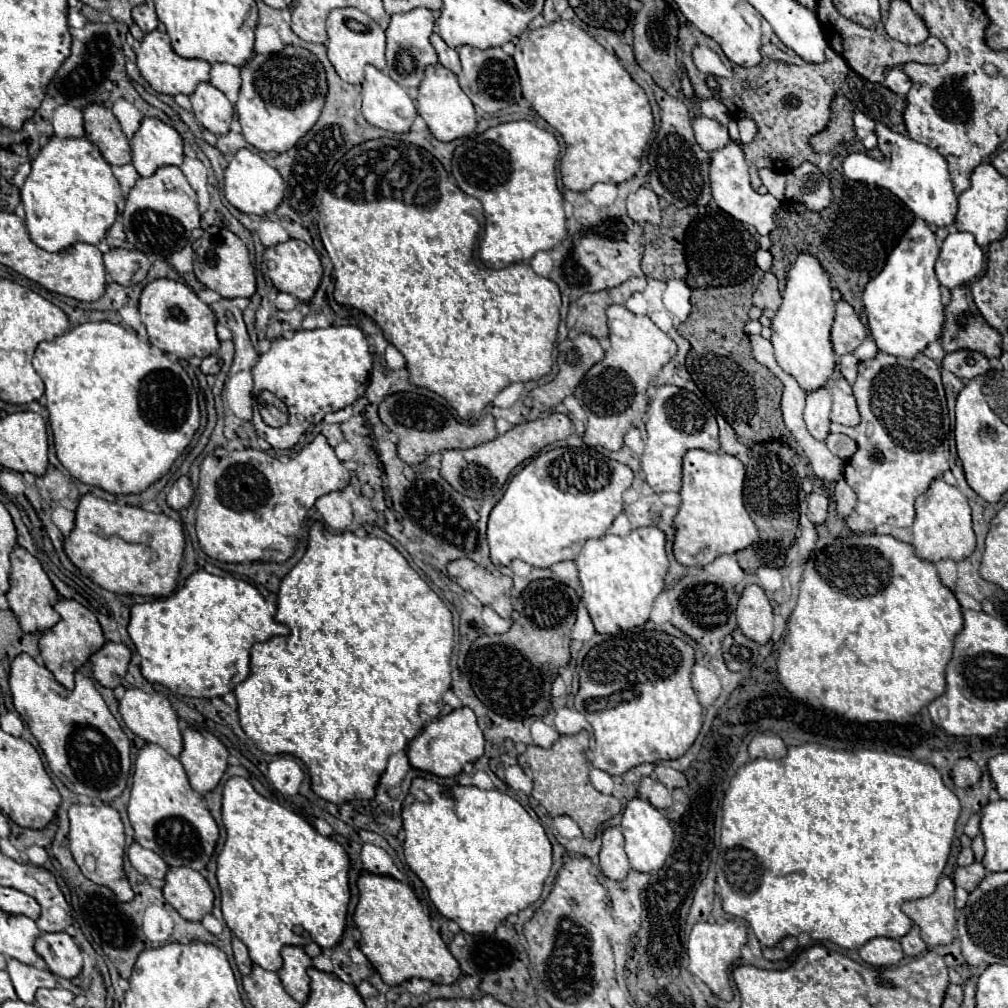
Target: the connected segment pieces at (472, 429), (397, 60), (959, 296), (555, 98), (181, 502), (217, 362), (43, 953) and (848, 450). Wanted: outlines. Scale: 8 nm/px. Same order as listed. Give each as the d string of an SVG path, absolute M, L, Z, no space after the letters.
M431 390L399 392L399 394L387 396L379 404L379 418L399 438L397 452L399 452L399 458L407 464L421 464L427 460L429 454L443 452L449 448L473 448L497 436L495 418L491 414L487 414L485 420L475 426L465 426L453 418L451 410L445 406L445 400L437 398L437 394Z
M415 8L411 12L391 16L391 24L385 30L385 34L387 34L387 52L385 52L387 68L385 68L385 74L389 74L399 86L403 86L403 88L419 86L419 82L423 80L423 70L429 64L437 64L437 52L429 44L433 24L435 24L435 18L433 18L431 10L427 10L427 8Z
M959 286L951 292L951 302L945 308L945 326L943 326L941 344L943 344L945 352L955 352L955 350L965 348L965 350L981 352L987 358L999 358L1001 356L1001 334L985 322L985 318L981 316L981 312L977 310L977 306L973 302L969 286Z
M570 5L555 22L547 22L542 10L529 22L527 30L511 40L515 45L512 57L522 96L535 112L529 122L537 127L550 126L565 141L561 174L558 169L556 172L560 191L563 176L563 184L575 190L575 204L589 202L595 206L583 190L589 190L597 182L609 182L617 186L615 202L625 202L627 195L644 184L651 168L641 158L653 132L653 112L643 88L621 66L619 58L607 52L599 44L601 40L590 35L583 24Z
M181 476L173 482L169 494L167 494L167 504L173 508L173 510L181 510L181 508L187 508L189 502L193 500L193 486L191 486L191 480L187 476Z
M207 356L203 362L201 362L201 372L203 374L217 374L221 370L221 358L219 356Z
M65 932L41 934L35 942L35 952L47 962L47 968L61 978L77 978L83 966L81 952L73 938Z
M829 434L825 442L827 442L829 450L835 456L839 456L841 460L849 460L855 454L855 450L857 450L857 444L849 436L845 436L845 434Z

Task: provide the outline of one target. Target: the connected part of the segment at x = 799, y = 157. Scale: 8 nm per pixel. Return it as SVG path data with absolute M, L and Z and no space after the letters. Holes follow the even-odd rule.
M689 22L683 24L681 32L683 32L683 34L679 34L681 62L687 68L687 74L689 74L689 80L693 84L695 94L701 100L711 98L711 96L719 96L723 100L723 104L727 106L729 116L735 120L739 120L743 116L755 120L759 132L751 144L743 146L743 152L747 156L751 170L759 170L759 168L769 166L777 172L787 172L787 170L801 166L805 160L819 164L819 154L815 154L811 150L809 138L827 126L829 106L831 106L831 100L835 98L835 90L845 80L845 76L849 72L847 62L839 54L835 54L829 48L829 50L825 50L827 60L823 64L801 64L799 56L785 54L777 48L771 48L769 54L765 56L765 60L779 60L779 62L763 62L755 68L743 68L743 66L729 62L727 56L723 54L723 50L719 48L719 44L713 42L703 32L699 32L693 24L689 24ZM695 44L715 50L721 56L723 64L731 66L733 78L719 78L717 90L707 88L705 74L701 74L691 60L691 50L695 48ZM789 64L801 64L801 66L789 66Z

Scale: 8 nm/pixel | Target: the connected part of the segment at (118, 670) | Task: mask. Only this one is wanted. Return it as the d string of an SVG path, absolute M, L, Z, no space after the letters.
M105 642L103 648L89 658L93 676L101 686L107 688L121 686L129 660L131 660L129 648L125 644L115 644L115 642Z

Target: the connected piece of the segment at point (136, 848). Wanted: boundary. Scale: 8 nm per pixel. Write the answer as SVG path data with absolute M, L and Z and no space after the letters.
M133 842L127 850L127 856L129 856L129 862L131 866L143 874L143 876L153 876L153 878L159 878L163 880L169 866L163 862L161 856L157 856L153 850L147 850L143 846L139 846L137 842Z

